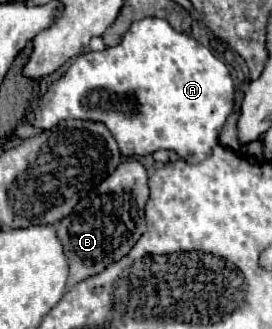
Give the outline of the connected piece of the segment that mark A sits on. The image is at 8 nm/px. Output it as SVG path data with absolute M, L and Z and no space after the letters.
M142 18L138 22L134 22L128 32L124 34L122 42L118 46L112 46L112 48L106 48L102 52L88 52L88 54L82 54L78 56L72 66L66 70L66 74L62 78L58 78L48 90L46 94L42 96L38 108L26 116L26 122L34 128L40 128L40 130L48 130L52 126L56 126L60 120L72 120L72 118L78 118L78 120L94 120L94 122L104 122L108 126L108 130L114 134L120 150L124 156L132 158L132 156L146 156L146 154L154 154L156 150L174 150L182 160L190 162L190 164L196 164L196 162L202 162L210 156L210 150L214 144L218 144L218 134L226 122L226 118L232 114L234 110L234 82L232 82L232 76L230 76L230 70L226 68L224 62L220 62L206 46L202 46L198 40L194 40L192 36L184 34L184 32L176 32L166 20L162 18Z

